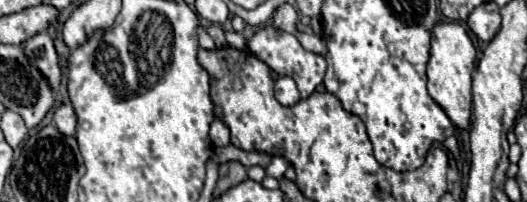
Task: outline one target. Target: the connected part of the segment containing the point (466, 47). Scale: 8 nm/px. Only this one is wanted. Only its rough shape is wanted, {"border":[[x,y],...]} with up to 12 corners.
{"border":[[458,23],[432,31],[428,93],[472,123],[476,49]]}

